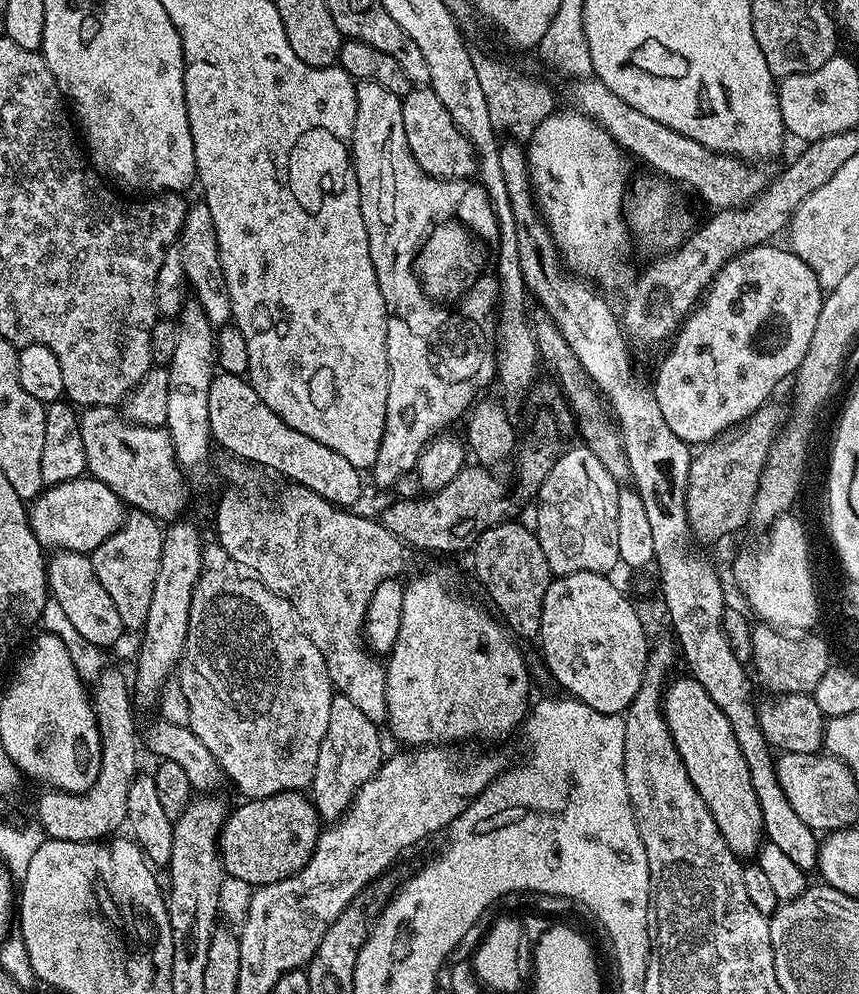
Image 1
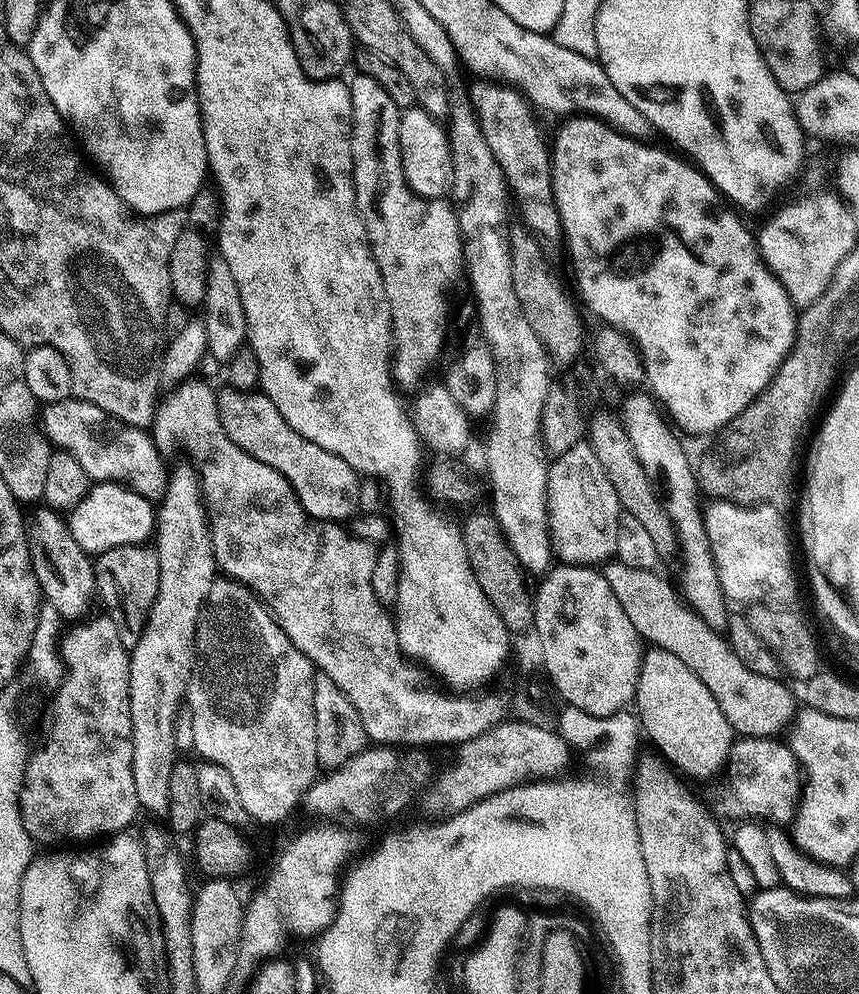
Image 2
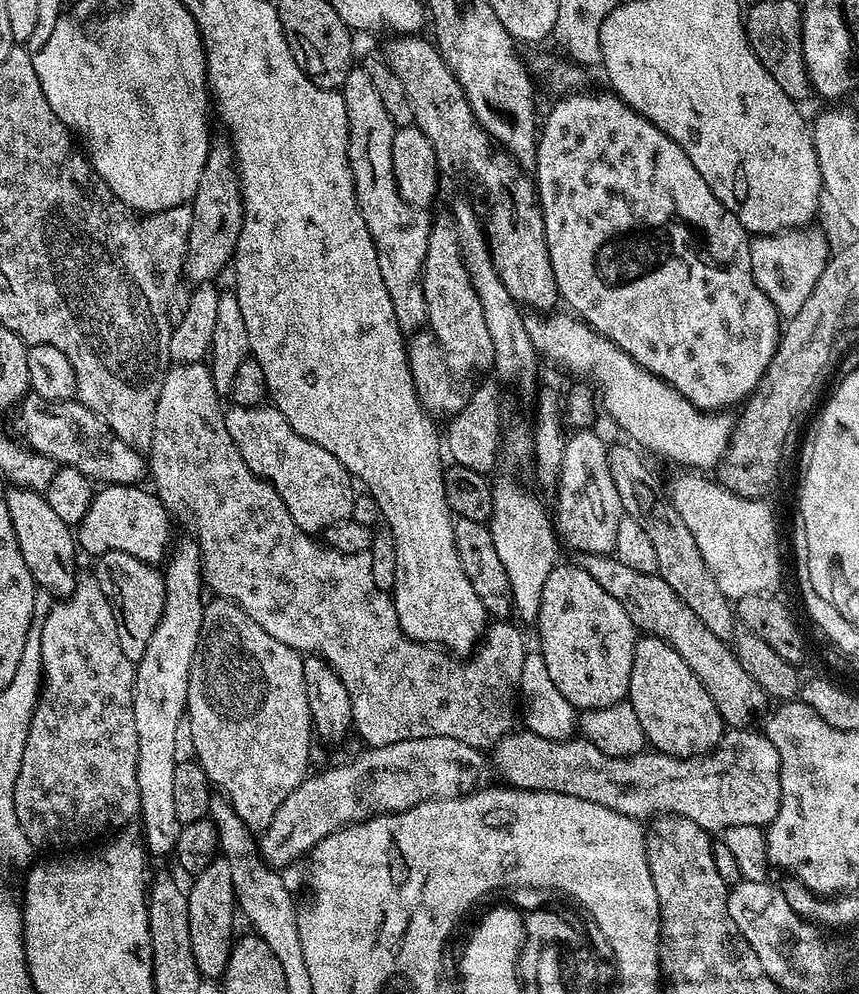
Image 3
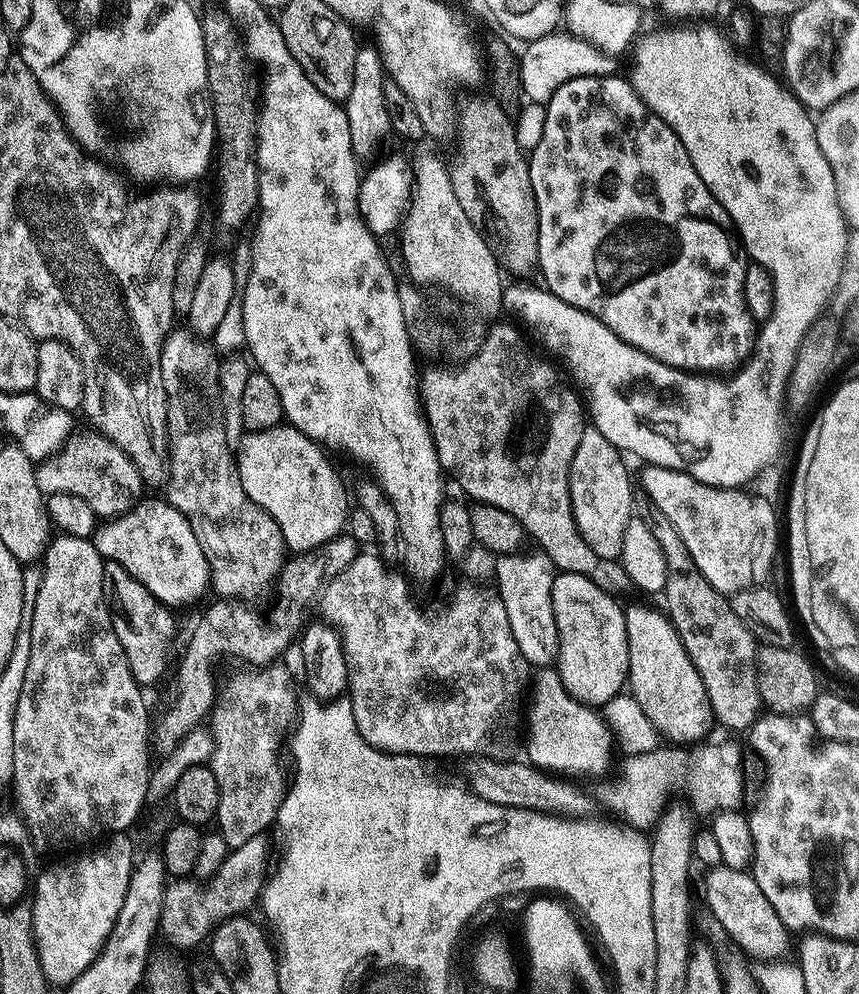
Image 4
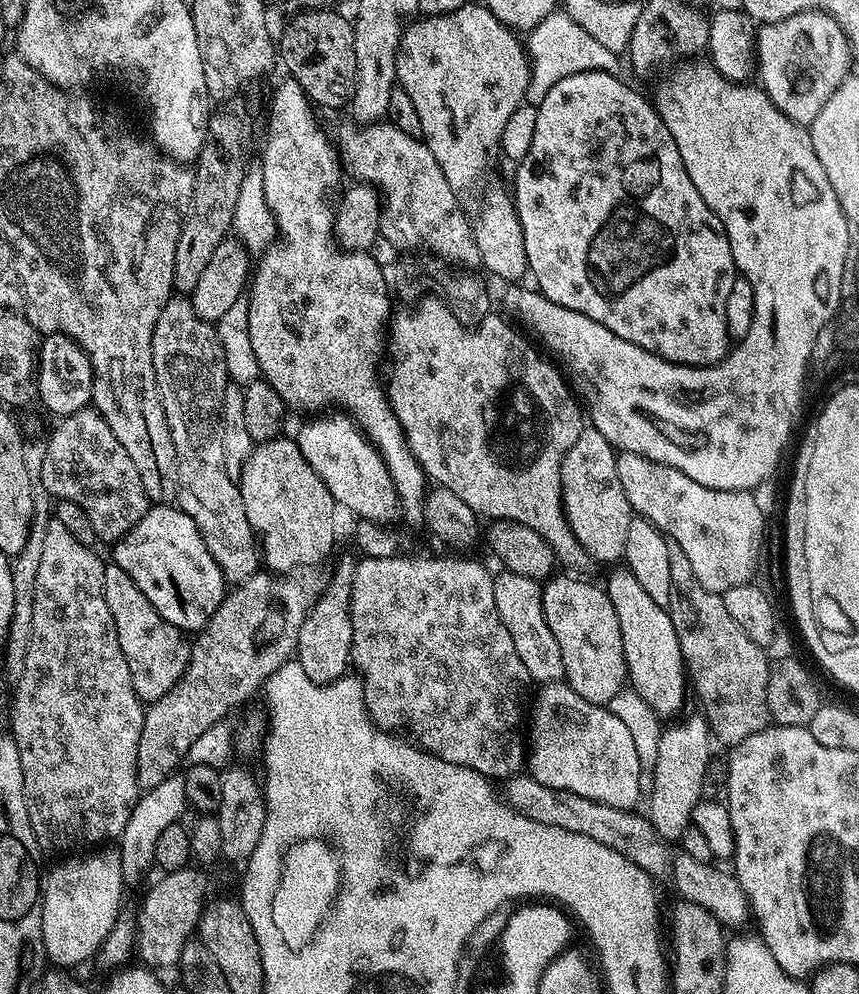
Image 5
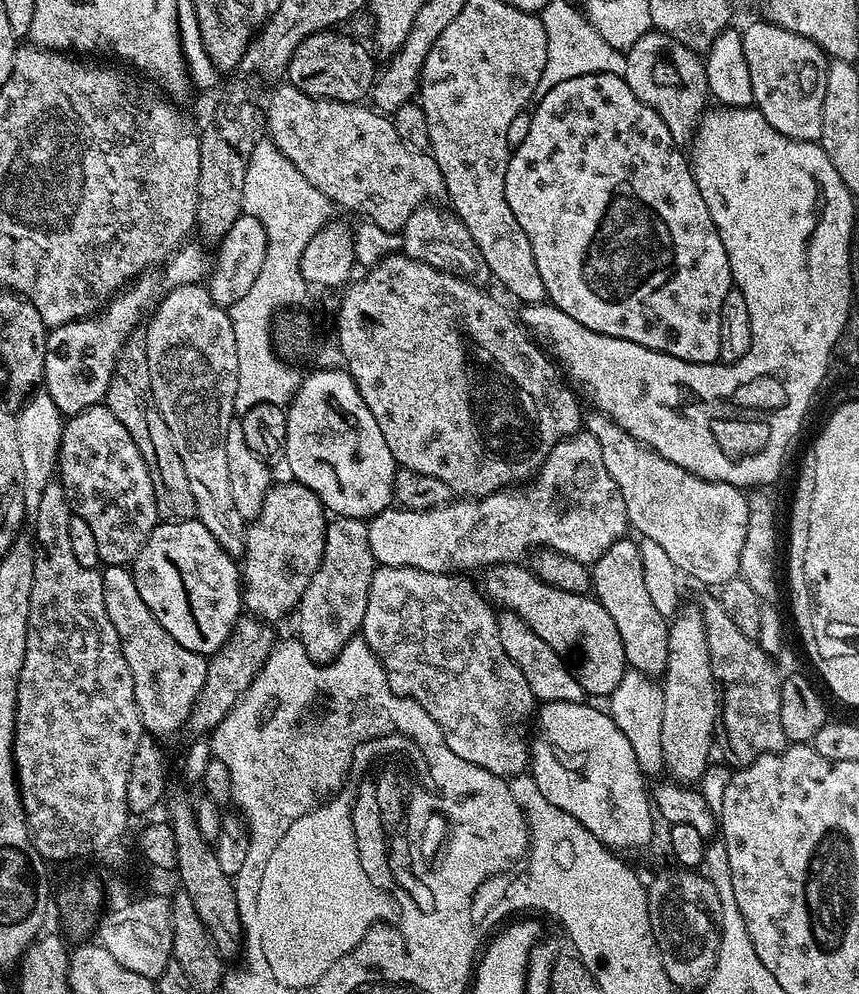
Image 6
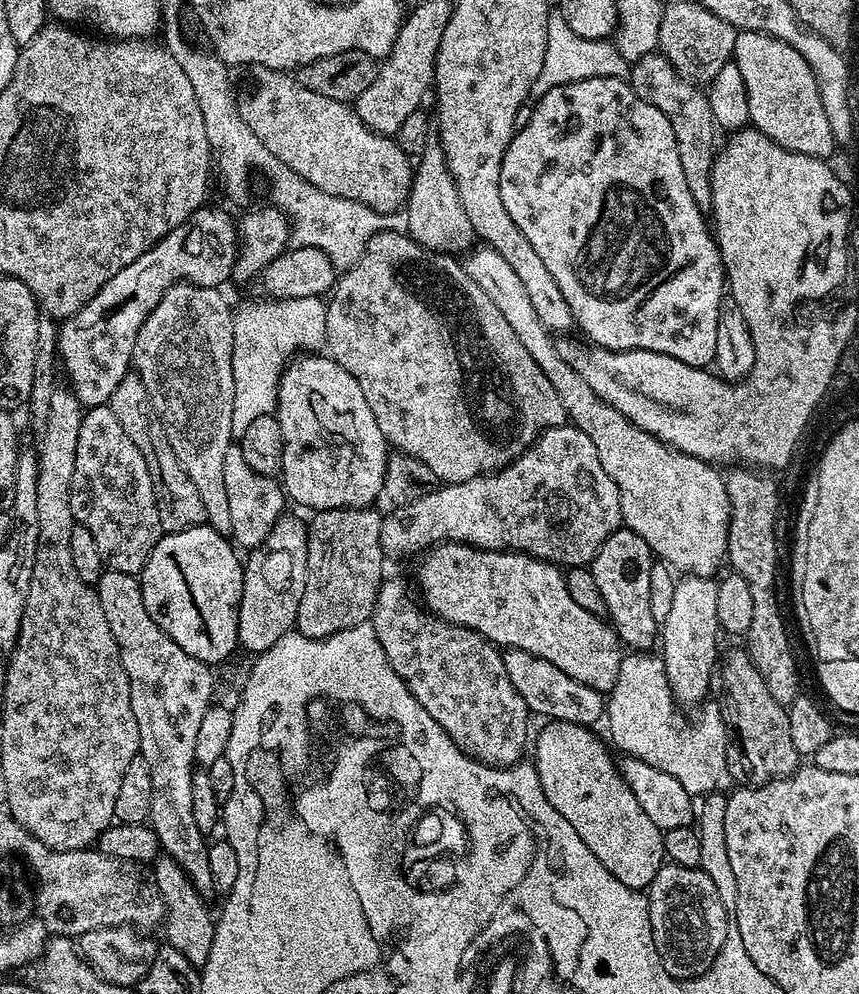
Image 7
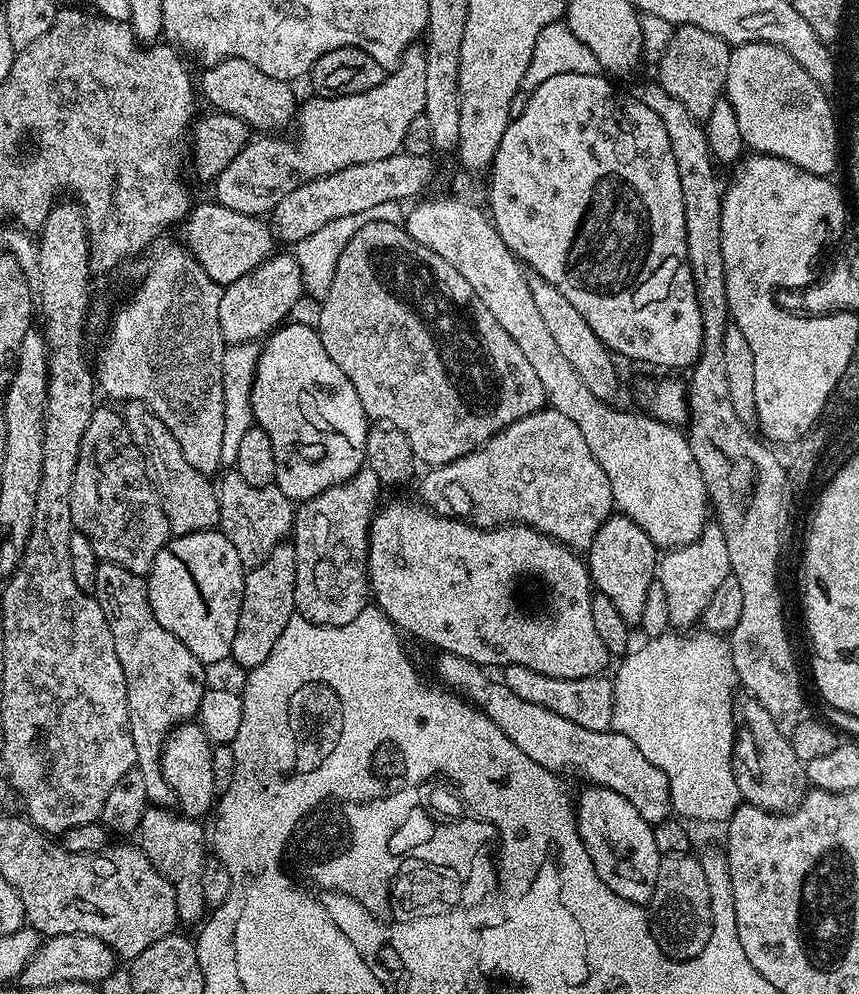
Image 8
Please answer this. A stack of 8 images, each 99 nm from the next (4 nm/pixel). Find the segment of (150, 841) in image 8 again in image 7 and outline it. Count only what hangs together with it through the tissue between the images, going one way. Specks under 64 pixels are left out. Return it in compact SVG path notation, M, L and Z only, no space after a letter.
M161 855L151 865L150 871L156 879L160 900L164 903L164 936L167 947L186 954L191 964L203 966L208 957L210 946L214 943L214 916L204 905L205 897L190 882L188 875L170 856Z

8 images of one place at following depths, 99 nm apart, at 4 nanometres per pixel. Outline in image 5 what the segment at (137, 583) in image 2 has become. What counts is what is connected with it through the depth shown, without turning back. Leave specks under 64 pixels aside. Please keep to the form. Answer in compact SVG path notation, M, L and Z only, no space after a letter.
M105 563L102 590L106 606L110 606L110 618L114 618L114 626L118 630L118 646L122 646L126 666L130 666L134 690L141 702L145 705L152 704L170 694L170 690L187 670L192 653L189 641L185 633L170 626L170 622L166 622L166 618L162 618L162 614L158 614L158 610L150 606L150 598L146 598L146 594L138 590L134 578L130 578L130 574L126 574L126 570L118 565Z

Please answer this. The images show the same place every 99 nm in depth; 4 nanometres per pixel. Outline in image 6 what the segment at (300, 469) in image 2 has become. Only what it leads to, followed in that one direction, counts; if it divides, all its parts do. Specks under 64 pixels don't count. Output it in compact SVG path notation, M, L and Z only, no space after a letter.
M295 482L287 483L277 483L269 488L262 502L262 510L255 520L247 525L244 538L242 604L257 620L265 622L277 622L276 620L282 619L291 608L293 611L299 605L306 586L310 586L310 578L314 578L314 570L318 570L322 562L326 509L321 497L315 496L306 486Z

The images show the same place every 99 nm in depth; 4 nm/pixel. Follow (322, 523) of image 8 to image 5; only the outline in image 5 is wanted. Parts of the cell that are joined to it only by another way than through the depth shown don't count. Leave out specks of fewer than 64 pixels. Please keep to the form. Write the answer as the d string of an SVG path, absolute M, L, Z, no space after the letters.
M344 556L331 569L326 590L314 602L306 622L298 630L295 659L306 670L306 678L315 684L329 684L342 678L350 668L352 659L352 582L356 577L357 561Z

